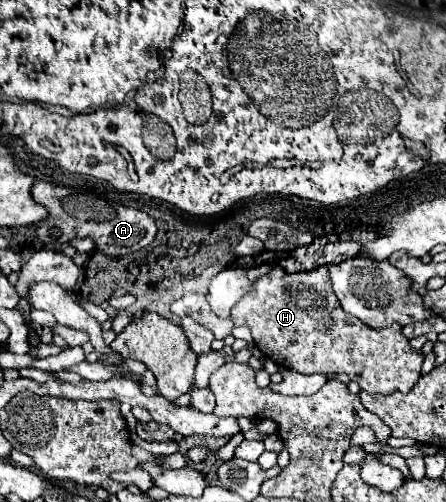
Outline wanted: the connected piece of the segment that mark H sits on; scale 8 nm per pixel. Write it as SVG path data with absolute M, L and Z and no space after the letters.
M275 266L269 274L261 276L255 282L255 294L249 294L231 310L231 320L235 326L249 326L255 346L263 352L263 356L271 358L279 366L297 370L301 374L339 374L345 372L351 380L355 380L361 390L369 394L391 394L395 390L409 392L421 376L423 352L411 350L409 340L403 336L401 324L391 324L383 330L373 330L365 326L359 318L343 312L339 300L331 288L329 268L319 266L319 270L289 274L283 268Z

